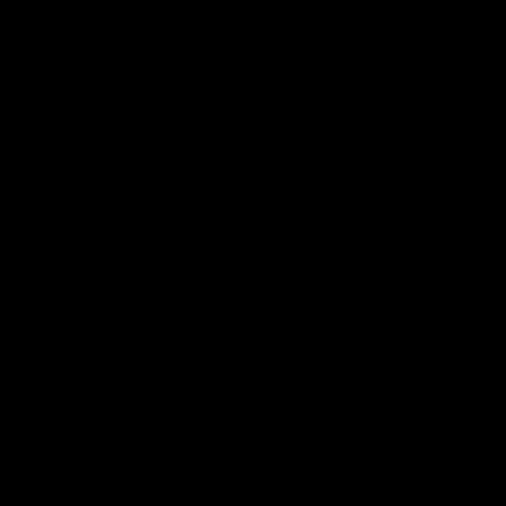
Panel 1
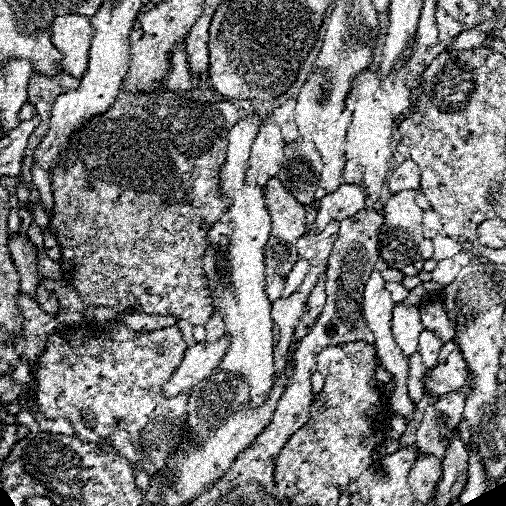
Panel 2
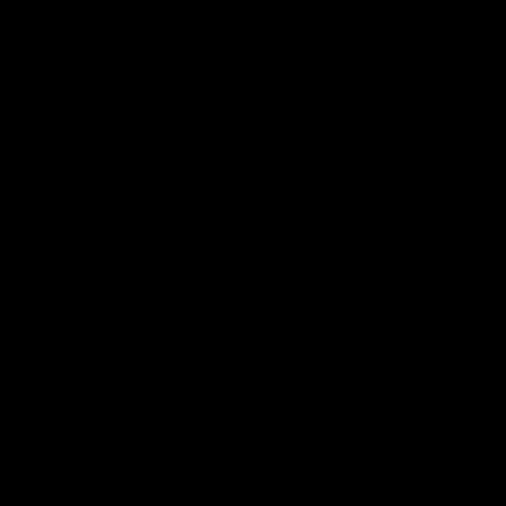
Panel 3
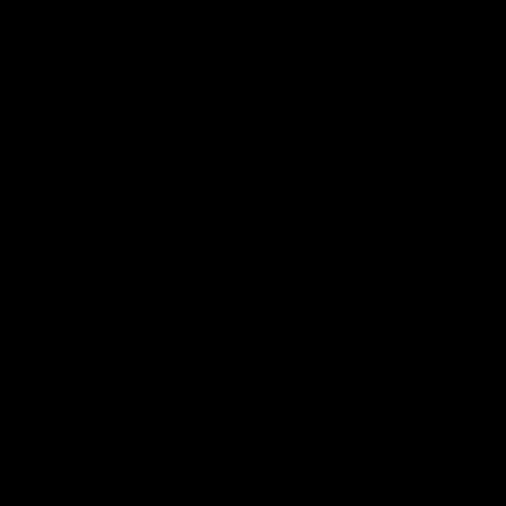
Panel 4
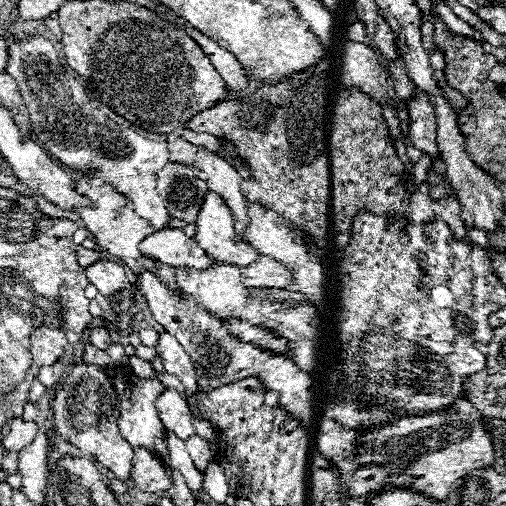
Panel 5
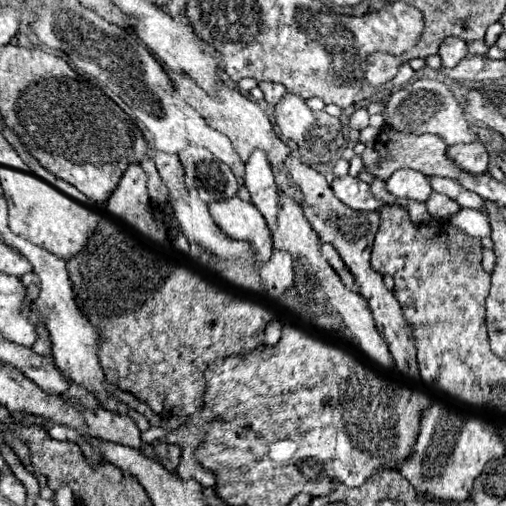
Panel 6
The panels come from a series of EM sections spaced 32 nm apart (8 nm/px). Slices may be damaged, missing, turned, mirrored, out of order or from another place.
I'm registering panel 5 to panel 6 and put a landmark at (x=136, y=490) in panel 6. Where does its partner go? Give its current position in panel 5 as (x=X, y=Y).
(x=477, y=152)

